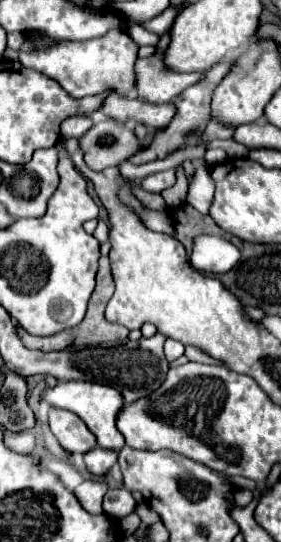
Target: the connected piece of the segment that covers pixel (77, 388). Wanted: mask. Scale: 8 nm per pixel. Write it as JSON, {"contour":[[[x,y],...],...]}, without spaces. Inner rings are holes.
{"contour":[[[61,381],[57,387],[47,389],[43,393],[43,399],[59,409],[73,411],[83,419],[83,423],[89,427],[89,431],[97,437],[97,445],[103,449],[113,449],[119,451],[125,445],[123,435],[115,427],[115,421],[119,413],[123,411],[123,397],[115,387],[103,385],[103,383],[91,383],[91,381]]]}

